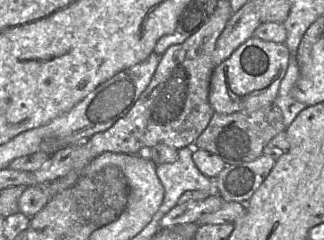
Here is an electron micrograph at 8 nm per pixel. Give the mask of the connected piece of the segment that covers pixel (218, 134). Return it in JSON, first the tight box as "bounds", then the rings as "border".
{"bounds":[192,103,285,165],"border":[[[275,103],[255,111],[232,114],[214,112],[208,126],[195,140],[192,147],[219,156],[226,165],[241,164],[254,161],[263,155],[264,147],[285,129],[281,110]]]}

